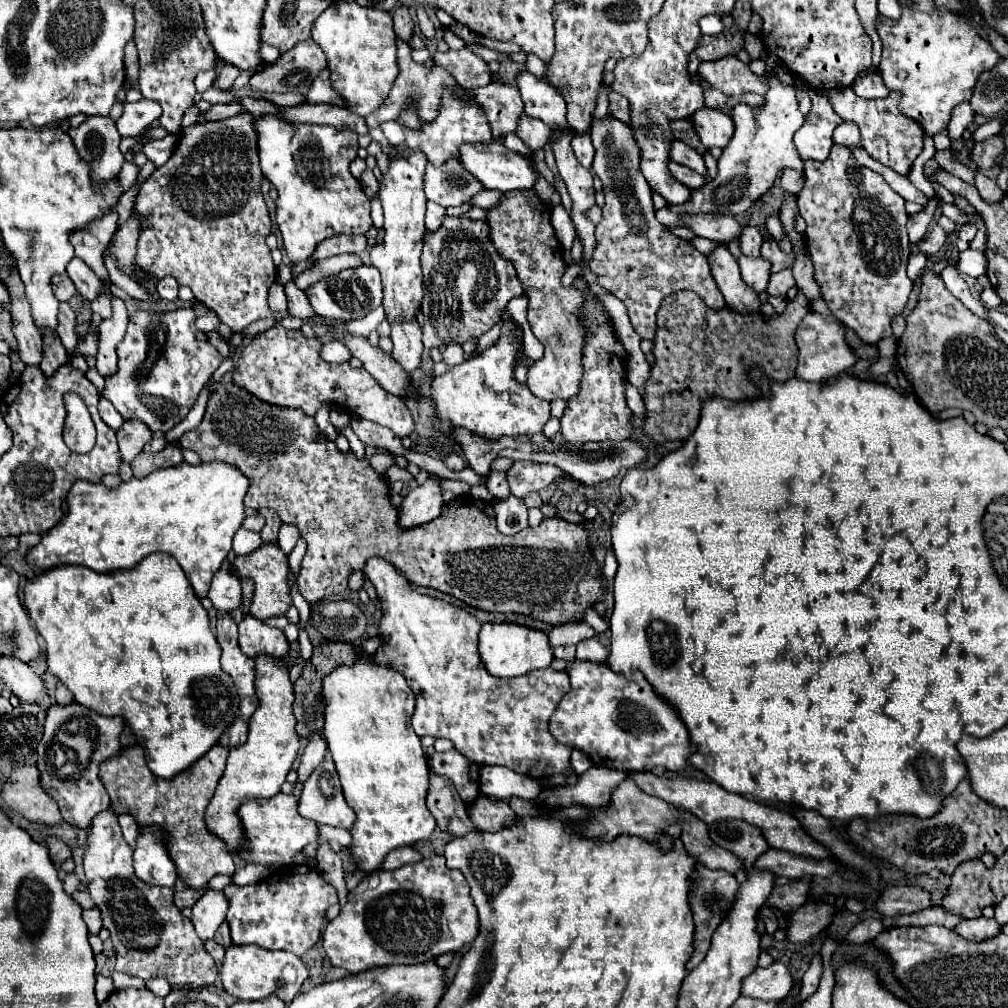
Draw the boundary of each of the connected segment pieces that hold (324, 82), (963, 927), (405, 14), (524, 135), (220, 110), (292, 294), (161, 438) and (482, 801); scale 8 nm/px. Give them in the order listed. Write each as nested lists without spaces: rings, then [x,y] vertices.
[[[321,70],[321,74],[317,76],[317,80],[311,84],[311,90],[307,94],[307,100],[311,104],[317,102],[329,102],[341,108],[347,108],[345,102],[341,102],[341,94],[337,94],[337,90],[333,90],[331,82],[329,82],[329,70]]]
[[[975,918],[975,920],[963,920],[955,932],[961,934],[963,938],[967,940],[977,940],[977,942],[983,942],[983,940],[989,940],[989,938],[995,938],[999,934],[1001,926],[997,926],[995,920],[987,920],[987,918]]]
[[[401,4],[393,10],[393,22],[395,22],[395,34],[399,38],[403,38],[405,42],[409,42],[409,38],[413,36],[413,18],[409,12],[409,6]]]
[[[521,114],[515,134],[517,134],[531,150],[537,150],[537,148],[543,148],[543,146],[547,144],[551,130],[549,130],[549,126],[545,126],[545,122],[537,122],[537,118],[529,118],[527,114]]]
[[[233,102],[233,104],[215,104],[211,106],[211,110],[203,112],[199,116],[199,120],[225,120],[225,118],[231,118],[235,114],[243,112],[243,106],[239,102]]]
[[[293,280],[285,284],[285,294],[287,294],[287,298],[289,298],[289,314],[291,314],[291,316],[303,318],[303,320],[305,320],[305,318],[313,318],[313,316],[317,316],[317,314],[313,312],[311,304],[309,304],[305,292],[299,290],[299,288],[295,286]]]
[[[157,432],[157,434],[153,434],[153,440],[143,448],[145,452],[161,452],[163,448],[167,446],[167,440],[165,440],[165,434],[161,434],[161,432]]]
[[[477,796],[467,806],[467,810],[469,810],[473,826],[477,830],[483,830],[483,832],[495,832],[495,830],[501,830],[505,826],[511,826],[517,818],[507,802],[501,802],[501,800],[491,802],[485,796]]]

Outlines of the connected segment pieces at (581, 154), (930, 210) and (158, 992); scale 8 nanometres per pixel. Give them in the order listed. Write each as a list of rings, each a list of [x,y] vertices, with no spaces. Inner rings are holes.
[[[577,134],[571,142],[573,146],[573,152],[577,156],[577,160],[585,166],[585,168],[591,168],[591,162],[593,162],[593,154],[595,154],[595,148],[591,144],[591,136],[589,134]]]
[[[935,194],[935,198],[931,198],[931,200],[927,202],[927,206],[925,206],[925,210],[923,210],[923,212],[909,216],[907,232],[909,232],[909,240],[911,240],[913,244],[915,244],[915,242],[919,242],[921,238],[925,238],[927,228],[929,228],[931,220],[933,220],[933,216],[935,216],[935,212],[937,212],[937,208],[939,208],[939,196]]]
[[[147,980],[145,988],[151,990],[155,996],[161,996],[161,998],[165,998],[165,994],[171,990],[169,982],[165,982],[165,980]]]

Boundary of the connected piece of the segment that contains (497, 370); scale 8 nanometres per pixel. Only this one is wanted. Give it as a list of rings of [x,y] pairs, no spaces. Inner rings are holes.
[[[503,318],[501,336],[491,348],[487,348],[477,358],[469,358],[463,364],[449,368],[443,376],[433,378],[433,424],[437,430],[443,430],[447,436],[451,436],[449,428],[453,424],[477,432],[489,440],[499,436],[535,434],[543,430],[545,422],[551,418],[551,404],[533,396],[531,390],[515,378],[513,358],[517,358],[517,350],[521,350],[521,340],[513,334],[515,326],[515,320]]]

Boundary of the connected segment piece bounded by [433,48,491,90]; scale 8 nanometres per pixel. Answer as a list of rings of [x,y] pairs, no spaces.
[[[467,48],[437,52],[433,60],[445,66],[463,88],[471,90],[477,86],[487,86],[491,82],[491,72],[487,64]]]

